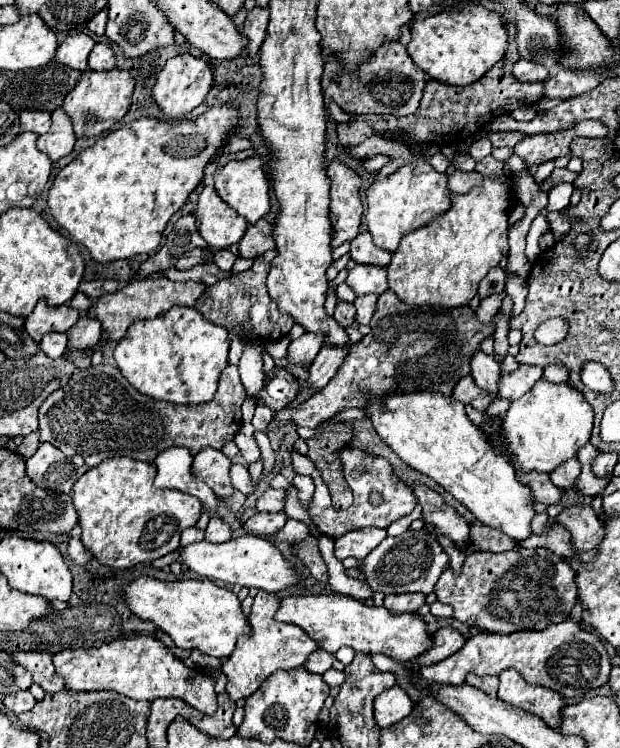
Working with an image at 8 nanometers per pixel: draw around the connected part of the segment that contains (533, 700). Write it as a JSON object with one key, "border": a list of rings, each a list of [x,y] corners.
{"border":[[[513,668],[499,674],[499,698],[511,706],[531,712],[547,722],[551,728],[559,728],[563,720],[563,698],[545,686],[527,684]]]}

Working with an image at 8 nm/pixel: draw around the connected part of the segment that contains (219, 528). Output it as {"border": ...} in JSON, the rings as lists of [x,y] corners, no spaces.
{"border":[[[211,518],[209,526],[205,530],[205,540],[211,542],[227,542],[233,538],[233,530],[229,524],[225,524],[221,518]]]}

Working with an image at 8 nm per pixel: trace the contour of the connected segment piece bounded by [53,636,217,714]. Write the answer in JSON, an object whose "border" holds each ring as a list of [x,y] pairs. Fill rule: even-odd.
{"border":[[[151,636],[113,640],[109,644],[87,649],[68,648],[53,654],[53,664],[55,672],[65,678],[65,690],[115,690],[127,698],[149,702],[155,698],[179,698],[203,714],[213,714],[217,710],[213,680],[207,674],[185,666],[161,640]]]}

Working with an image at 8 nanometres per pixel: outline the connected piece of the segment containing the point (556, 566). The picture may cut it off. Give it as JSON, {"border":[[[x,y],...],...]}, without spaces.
{"border":[[[515,548],[503,554],[473,552],[467,556],[463,572],[459,576],[455,576],[449,568],[441,574],[441,578],[435,584],[435,592],[439,602],[451,604],[455,608],[453,616],[457,620],[497,634],[511,634],[519,630],[543,630],[551,624],[567,620],[571,608],[577,602],[575,570],[565,558],[559,558],[547,548]]]}

